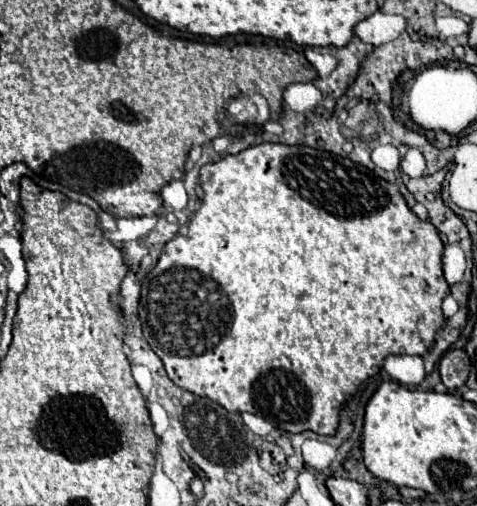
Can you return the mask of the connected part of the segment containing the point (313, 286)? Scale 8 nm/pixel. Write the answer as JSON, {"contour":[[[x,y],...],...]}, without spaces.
{"contour":[[[261,143],[237,155],[225,155],[219,161],[201,167],[199,185],[203,189],[203,199],[187,225],[187,233],[175,235],[165,243],[157,265],[141,283],[139,319],[143,337],[163,361],[169,379],[181,389],[199,397],[209,397],[229,413],[249,411],[261,415],[279,431],[301,433],[309,429],[319,435],[335,435],[343,401],[355,393],[365,379],[381,371],[383,359],[387,355],[425,355],[433,343],[435,331],[441,329],[445,321],[441,301],[449,293],[449,287],[443,277],[443,243],[439,233],[429,221],[421,221],[407,207],[395,185],[347,157],[307,145],[291,147],[283,143]]]}

